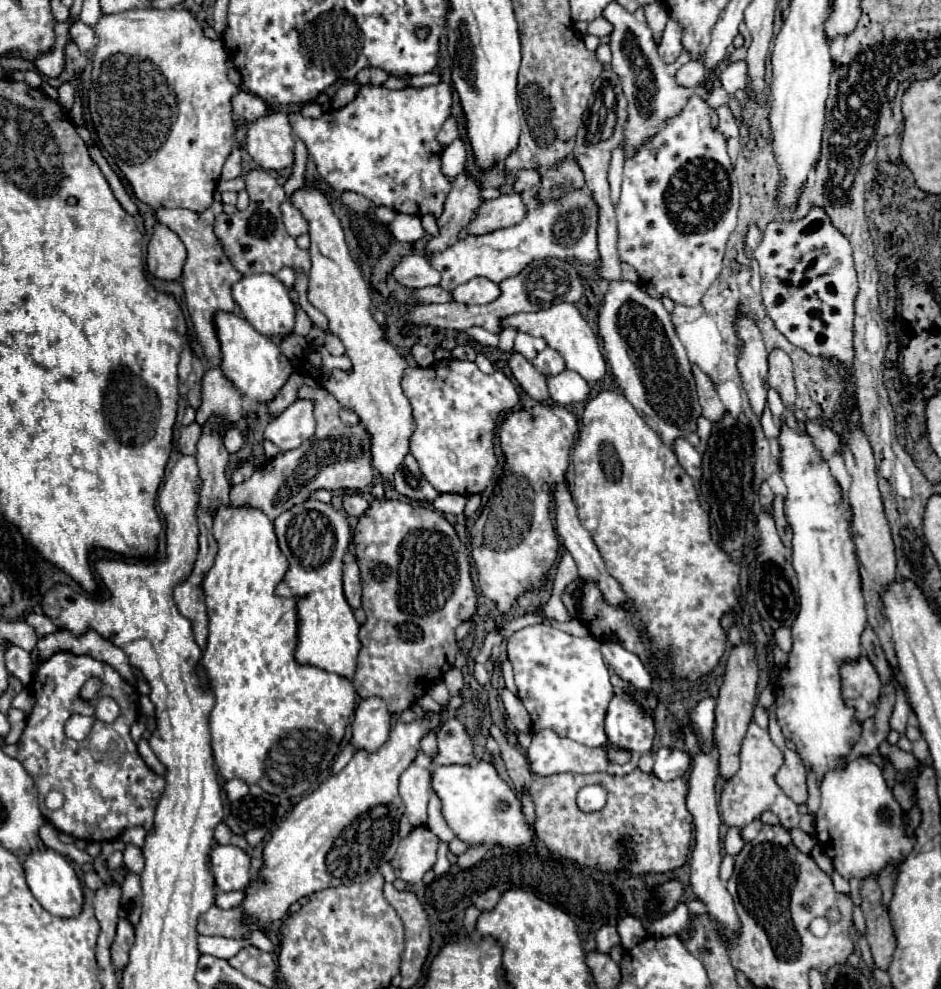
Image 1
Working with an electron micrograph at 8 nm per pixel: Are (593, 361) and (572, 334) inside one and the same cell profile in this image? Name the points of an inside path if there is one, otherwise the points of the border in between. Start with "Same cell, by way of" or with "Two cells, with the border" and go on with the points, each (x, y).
Same cell, by way of (587, 348)

